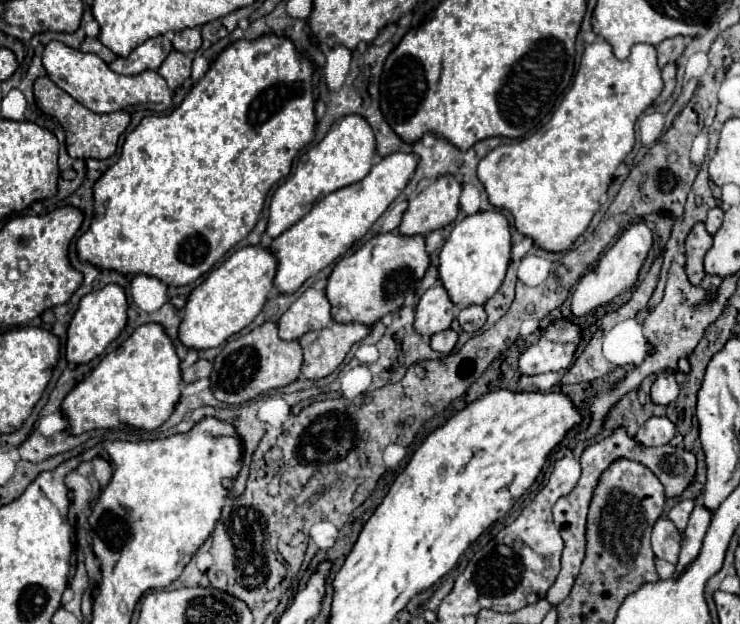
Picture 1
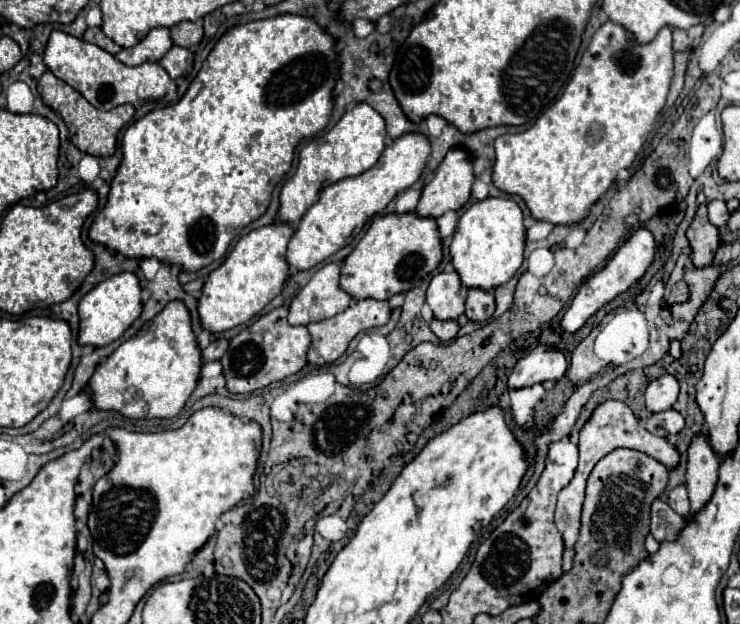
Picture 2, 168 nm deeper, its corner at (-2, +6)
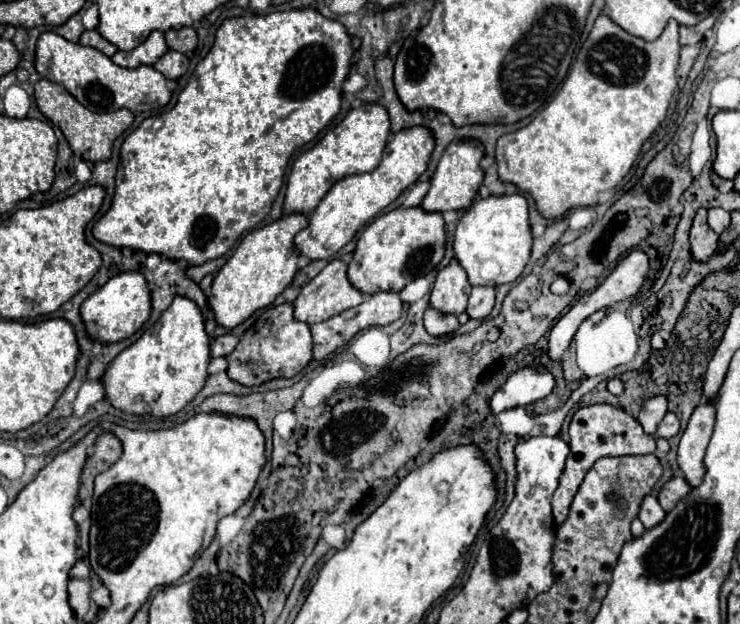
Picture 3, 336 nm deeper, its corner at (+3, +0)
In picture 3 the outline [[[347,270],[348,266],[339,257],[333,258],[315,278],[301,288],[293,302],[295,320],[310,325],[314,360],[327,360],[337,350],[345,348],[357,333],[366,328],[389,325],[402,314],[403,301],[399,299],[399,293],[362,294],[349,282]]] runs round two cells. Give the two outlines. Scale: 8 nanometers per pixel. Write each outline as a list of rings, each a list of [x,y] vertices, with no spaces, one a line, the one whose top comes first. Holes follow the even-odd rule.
[[[339,257],[333,258],[315,278],[307,282],[293,302],[295,320],[308,325],[317,324],[361,304],[366,294],[362,294],[351,285],[347,277],[347,270],[348,266]]]
[[[377,292],[377,294],[366,295],[361,304],[317,324],[310,325],[312,334],[313,350],[312,359],[325,361],[337,350],[342,350],[354,338],[354,336],[365,331],[366,328],[389,325],[397,320],[403,309],[403,301],[399,299],[396,292]]]

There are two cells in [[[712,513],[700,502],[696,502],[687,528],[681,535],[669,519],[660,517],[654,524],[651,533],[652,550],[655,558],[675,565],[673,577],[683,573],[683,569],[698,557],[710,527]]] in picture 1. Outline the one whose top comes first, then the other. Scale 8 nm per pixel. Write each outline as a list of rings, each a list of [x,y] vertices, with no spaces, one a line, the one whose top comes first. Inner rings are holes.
[[[700,502],[695,503],[694,511],[690,515],[687,528],[681,534],[681,550],[675,565],[673,577],[677,577],[683,573],[683,569],[686,569],[687,565],[695,560],[695,557],[698,557],[698,553],[702,549],[704,537],[706,537],[706,532],[708,532],[708,528],[710,527],[712,513],[702,506]]]
[[[660,517],[651,533],[651,547],[655,558],[676,565],[681,550],[681,540],[682,535],[673,522]]]

